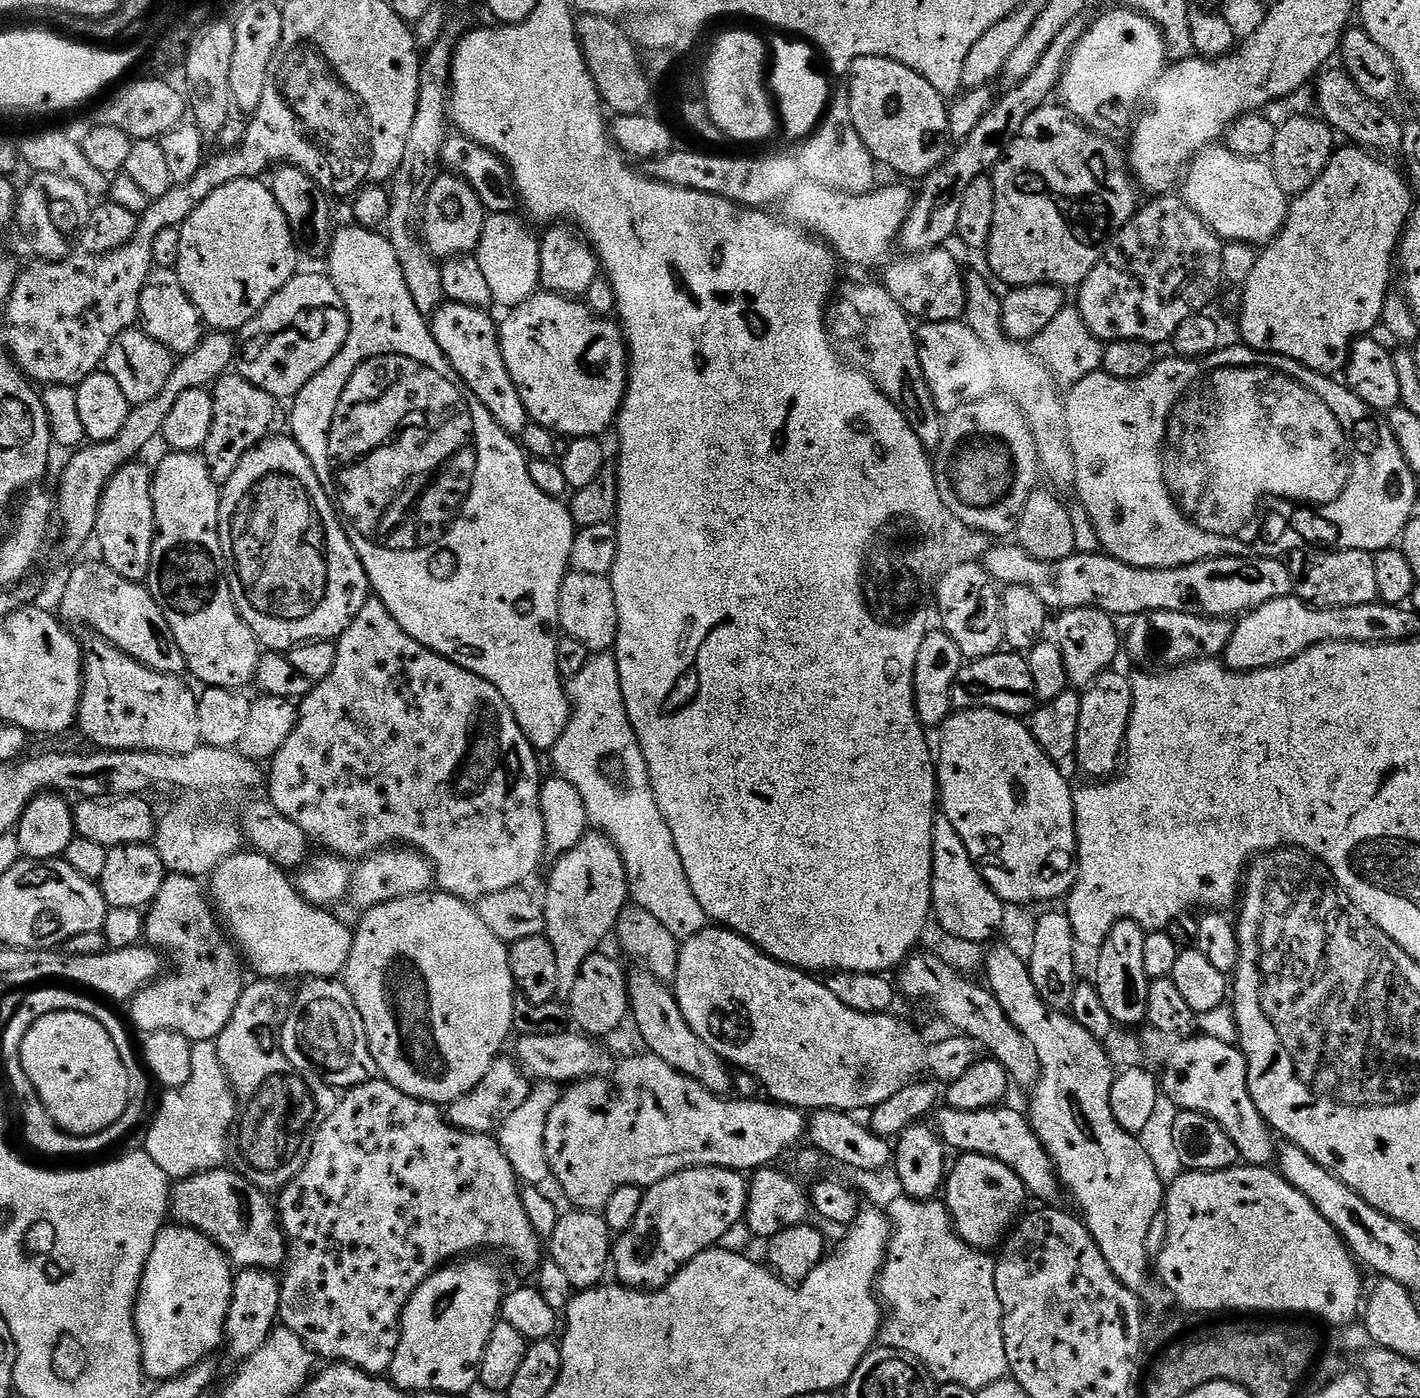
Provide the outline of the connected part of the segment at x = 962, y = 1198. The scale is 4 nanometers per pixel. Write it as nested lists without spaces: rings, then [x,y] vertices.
[[[963,1153],[958,1159],[945,1181],[944,1202],[963,1240],[977,1250],[991,1249],[1003,1239],[1014,1214],[1028,1198],[1027,1188],[1009,1167],[989,1156]]]

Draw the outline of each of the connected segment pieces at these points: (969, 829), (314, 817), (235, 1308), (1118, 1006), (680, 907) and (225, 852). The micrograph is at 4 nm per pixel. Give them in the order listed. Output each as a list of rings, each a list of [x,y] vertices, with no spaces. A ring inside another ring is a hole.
[[[973,708],[963,709],[949,715],[948,719],[944,721],[942,727],[939,729],[940,732],[940,756],[938,752],[938,763],[935,765],[936,779],[938,781],[938,804],[942,809],[942,815],[944,815],[950,822],[950,826],[954,826],[954,830],[958,830],[958,838],[962,838],[962,842],[966,842],[966,850],[970,854],[970,858],[976,863],[977,868],[980,869],[984,880],[994,890],[994,894],[998,894],[1001,900],[1005,904],[1020,904],[1025,906],[1032,906],[1035,900],[1056,900],[1059,898],[1067,897],[1068,893],[1072,891],[1072,887],[1076,885],[1076,870],[1078,867],[1078,861],[1076,858],[1076,806],[1074,803],[1074,788],[1068,785],[1068,780],[1059,772],[1057,761],[1050,759],[1045,752],[1040,749],[1038,742],[1032,737],[1031,727],[1023,719],[1015,716],[1008,716],[1002,714],[1000,711],[986,710],[985,708]]]
[[[369,598],[362,606],[362,610],[354,618],[354,622],[340,635],[336,644],[336,661],[334,662],[334,670],[322,681],[319,681],[313,687],[313,690],[307,697],[301,699],[298,704],[298,717],[296,726],[292,731],[290,738],[286,740],[286,746],[282,746],[282,750],[278,750],[278,754],[272,757],[270,767],[276,771],[276,780],[269,779],[266,784],[268,788],[267,799],[282,814],[286,814],[286,818],[290,818],[290,822],[294,822],[294,826],[298,826],[308,835],[309,841],[321,844],[321,849],[327,850],[329,853],[342,856],[349,862],[359,862],[372,855],[373,852],[379,852],[385,848],[393,846],[407,846],[409,849],[415,850],[421,856],[426,857],[432,863],[432,871],[434,873],[435,883],[438,885],[439,891],[449,892],[450,895],[456,896],[459,900],[465,902],[475,902],[481,900],[486,894],[498,894],[498,890],[510,890],[511,888],[519,888],[536,872],[536,867],[540,864],[540,859],[545,859],[545,841],[544,841],[544,824],[543,812],[540,809],[540,787],[542,783],[542,775],[540,776],[540,764],[536,761],[538,756],[537,749],[533,748],[527,738],[522,734],[522,730],[518,726],[518,722],[514,718],[514,714],[510,710],[510,706],[506,706],[506,698],[502,698],[502,694],[498,694],[498,690],[490,682],[486,682],[482,678],[478,678],[478,674],[474,674],[470,670],[460,668],[454,662],[447,660],[445,656],[439,656],[436,652],[432,652],[426,646],[422,646],[414,638],[410,638],[410,634],[406,634],[406,630],[402,630],[402,626],[398,626],[398,622],[386,610],[386,606],[380,600]]]
[[[249,1268],[241,1271],[232,1281],[232,1302],[228,1317],[224,1323],[227,1337],[228,1360],[234,1366],[240,1366],[251,1356],[258,1354],[278,1327],[280,1319],[280,1282],[281,1277],[272,1270]]]
[[[1119,920],[1110,930],[1098,949],[1100,957],[1096,960],[1096,978],[1094,985],[1102,998],[1106,1010],[1120,1026],[1124,1024],[1144,1024],[1148,1018],[1149,978],[1144,965],[1143,951],[1146,947],[1146,932],[1132,920]]]
[[[589,655],[586,666],[582,666],[582,671],[573,680],[567,681],[566,691],[570,705],[570,719],[562,738],[556,747],[551,749],[550,756],[553,766],[557,768],[555,771],[558,776],[576,786],[578,793],[582,794],[589,825],[611,840],[612,845],[619,850],[624,863],[631,902],[625,904],[618,918],[614,929],[615,939],[620,939],[625,952],[634,959],[641,960],[644,963],[641,965],[653,976],[665,982],[675,981],[680,953],[678,941],[683,942],[688,937],[698,934],[709,923],[709,918],[702,910],[698,898],[694,898],[694,890],[690,890],[682,858],[678,858],[678,846],[674,846],[674,838],[670,834],[670,826],[662,810],[658,810],[650,770],[646,766],[642,746],[626,714],[626,702],[622,698],[622,682],[615,655]]]
[[[176,808],[159,821],[154,847],[169,873],[204,878],[215,872],[221,862],[241,851],[242,832],[237,821],[235,824],[220,816],[207,816],[200,808]]]

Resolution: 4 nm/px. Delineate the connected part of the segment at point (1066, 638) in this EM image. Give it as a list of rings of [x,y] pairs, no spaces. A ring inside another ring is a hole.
[[[1070,608],[1059,613],[1060,616],[1055,617],[1054,628],[1056,624],[1056,632],[1058,637],[1058,643],[1062,650],[1062,658],[1064,659],[1064,665],[1066,666],[1066,674],[1068,675],[1069,685],[1073,689],[1083,690],[1088,687],[1089,684],[1098,679],[1103,672],[1109,671],[1113,667],[1112,664],[1116,660],[1116,655],[1121,655],[1122,652],[1122,637],[1117,621],[1108,612],[1103,612],[1097,608]]]

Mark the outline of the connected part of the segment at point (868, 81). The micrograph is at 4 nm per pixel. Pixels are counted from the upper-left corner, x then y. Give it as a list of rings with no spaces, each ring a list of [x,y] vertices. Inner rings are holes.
[[[867,56],[866,58],[858,58],[852,64],[852,67],[848,72],[848,88],[846,88],[846,95],[850,98],[851,117],[854,118],[855,129],[858,130],[859,137],[862,138],[862,142],[865,142],[866,148],[870,150],[871,156],[874,157],[879,165],[888,166],[890,169],[898,172],[899,177],[911,180],[910,178],[918,178],[918,180],[925,179],[929,173],[935,172],[941,164],[945,163],[948,153],[946,150],[950,147],[948,137],[950,122],[948,120],[949,107],[945,97],[938,94],[938,90],[934,89],[934,86],[930,85],[930,82],[926,81],[926,78],[922,78],[914,70],[910,70],[909,67],[902,66],[900,62],[894,62],[893,59],[882,58],[881,56]]]

